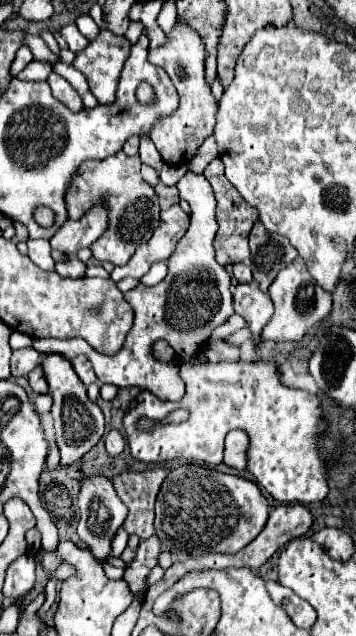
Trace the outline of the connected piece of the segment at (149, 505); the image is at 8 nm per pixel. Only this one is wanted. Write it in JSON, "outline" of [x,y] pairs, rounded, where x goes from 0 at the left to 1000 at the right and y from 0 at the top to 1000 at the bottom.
{"outline":[[[435,736],[396,745],[351,742],[317,755],[334,783],[362,799],[362,811],[351,814],[346,824],[346,833],[357,840],[385,840],[390,846],[419,846],[435,840],[430,796],[463,748],[469,748],[463,736]]]}

